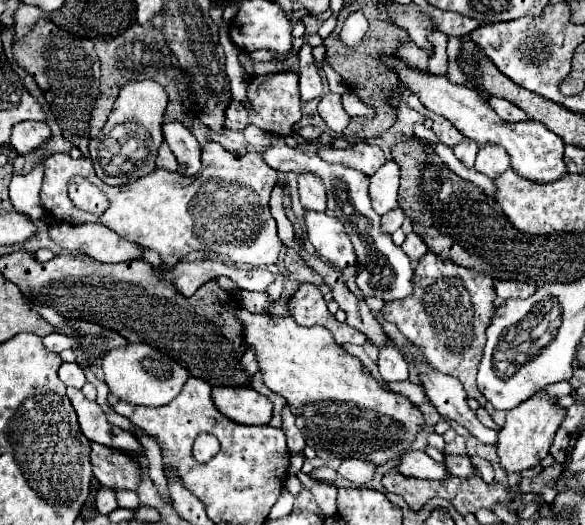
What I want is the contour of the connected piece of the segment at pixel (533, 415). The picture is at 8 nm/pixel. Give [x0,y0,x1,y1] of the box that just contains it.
[497,392,567,474]

